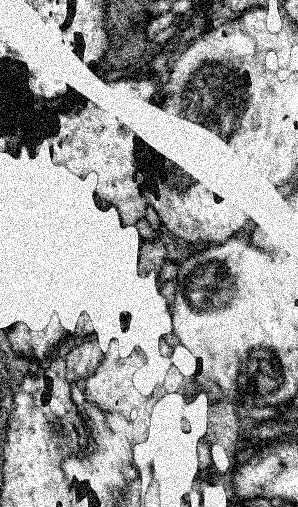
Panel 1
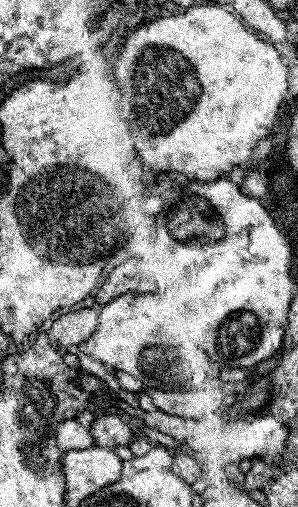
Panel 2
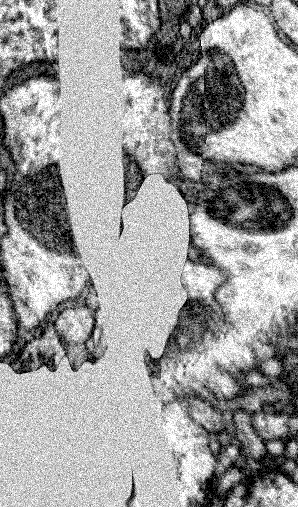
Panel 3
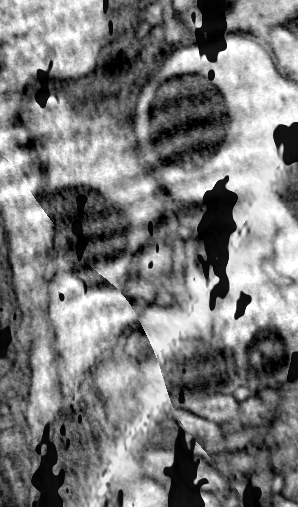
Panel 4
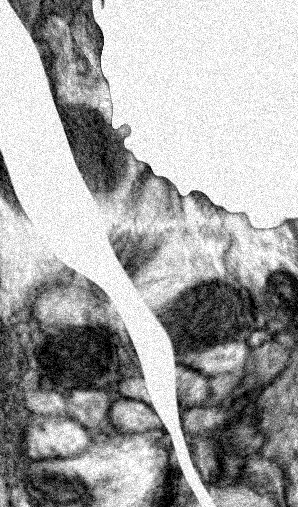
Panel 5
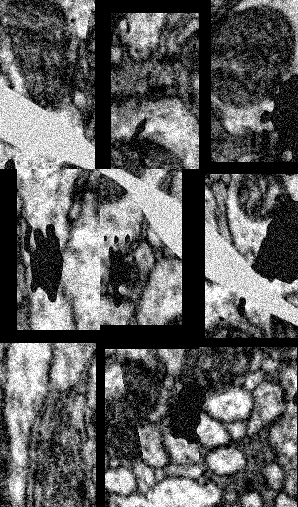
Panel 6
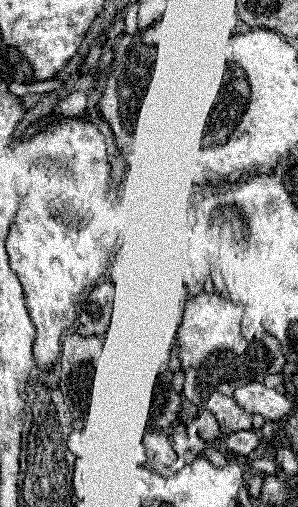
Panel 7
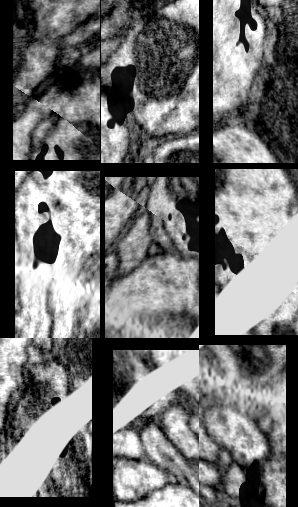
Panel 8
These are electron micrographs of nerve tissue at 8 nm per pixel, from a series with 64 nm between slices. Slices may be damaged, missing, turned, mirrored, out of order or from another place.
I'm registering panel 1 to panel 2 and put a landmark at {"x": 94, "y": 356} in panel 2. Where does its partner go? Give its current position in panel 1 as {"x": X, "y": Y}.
{"x": 104, "y": 402}

